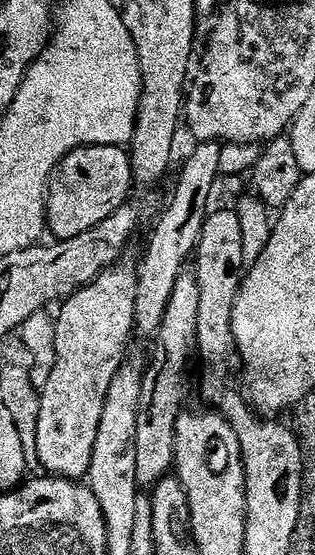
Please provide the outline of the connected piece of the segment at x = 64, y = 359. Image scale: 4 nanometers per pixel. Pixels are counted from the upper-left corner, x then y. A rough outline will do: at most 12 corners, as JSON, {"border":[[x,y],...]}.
{"border":[[139,263],[61,303],[36,452],[82,480],[135,337]]}

